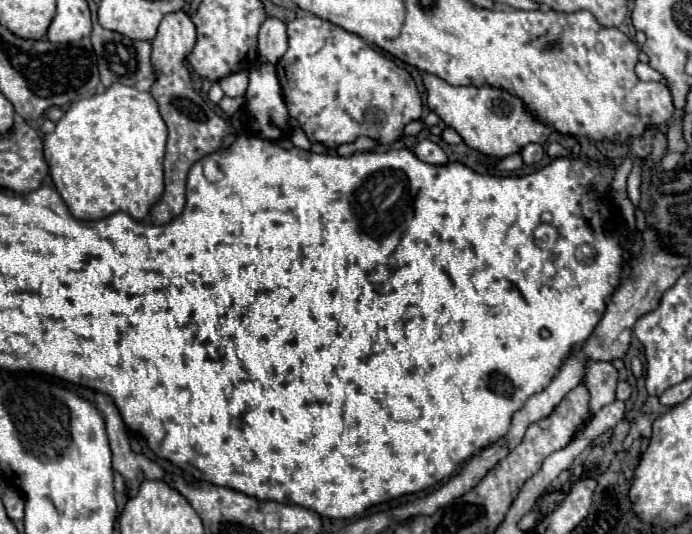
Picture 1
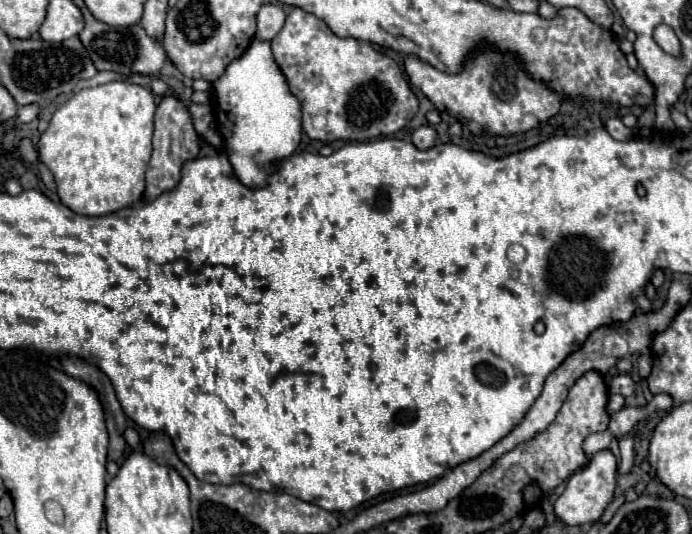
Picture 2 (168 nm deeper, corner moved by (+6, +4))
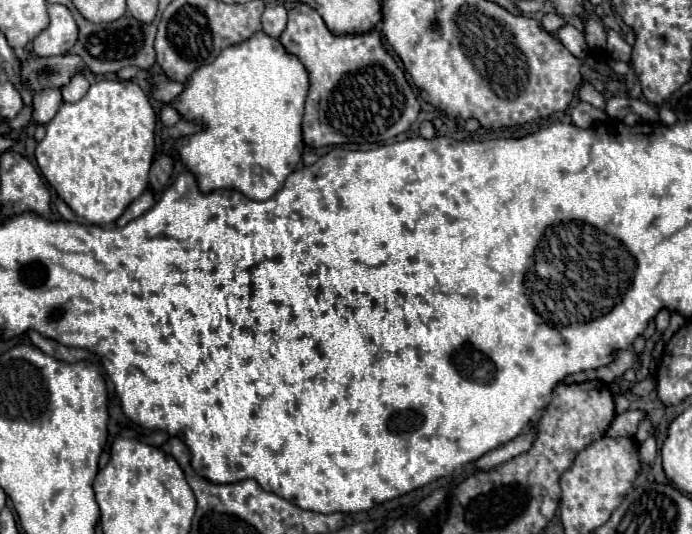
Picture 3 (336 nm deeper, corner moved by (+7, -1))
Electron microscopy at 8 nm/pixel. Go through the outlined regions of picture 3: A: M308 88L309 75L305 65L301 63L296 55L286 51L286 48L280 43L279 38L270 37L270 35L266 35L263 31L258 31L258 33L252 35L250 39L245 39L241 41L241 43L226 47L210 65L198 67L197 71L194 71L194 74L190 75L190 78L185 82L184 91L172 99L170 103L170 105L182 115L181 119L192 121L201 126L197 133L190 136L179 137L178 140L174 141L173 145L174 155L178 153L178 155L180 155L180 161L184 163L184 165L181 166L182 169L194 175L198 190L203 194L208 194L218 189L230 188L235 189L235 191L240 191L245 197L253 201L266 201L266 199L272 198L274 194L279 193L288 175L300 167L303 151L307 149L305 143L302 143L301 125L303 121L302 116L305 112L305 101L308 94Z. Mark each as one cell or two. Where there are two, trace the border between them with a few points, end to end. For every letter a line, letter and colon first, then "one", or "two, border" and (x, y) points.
A: one

